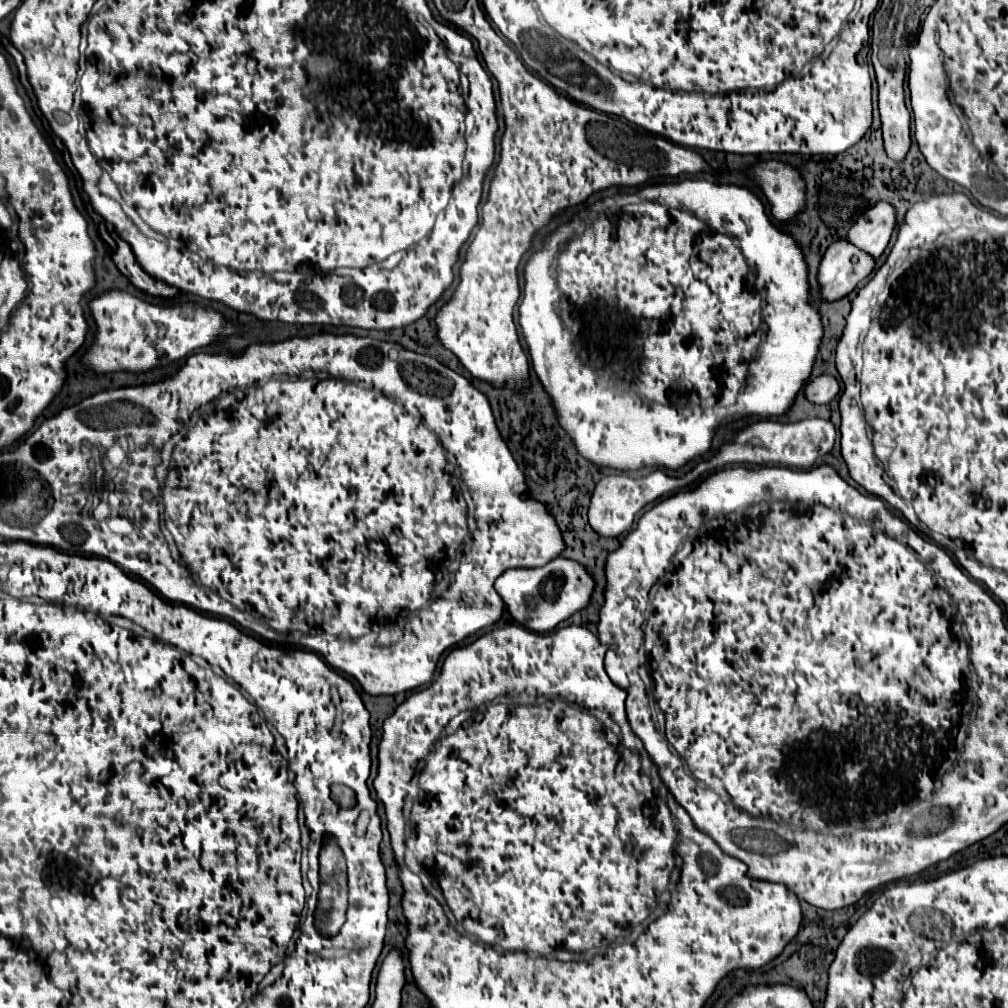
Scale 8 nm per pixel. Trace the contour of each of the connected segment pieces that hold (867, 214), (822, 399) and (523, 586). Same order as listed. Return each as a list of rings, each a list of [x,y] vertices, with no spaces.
[[[878,201],[870,209],[866,209],[852,229],[848,231],[848,241],[874,257],[880,257],[898,227],[896,209],[888,201]]]
[[[820,375],[814,381],[810,381],[804,391],[806,391],[808,401],[824,405],[824,403],[830,403],[838,395],[840,385],[838,385],[836,377],[832,377],[832,375]]]
[[[556,557],[548,565],[536,569],[506,569],[496,579],[496,591],[506,603],[510,615],[520,625],[536,633],[548,633],[576,611],[586,609],[592,599],[594,585],[592,573],[582,563],[566,557]]]

